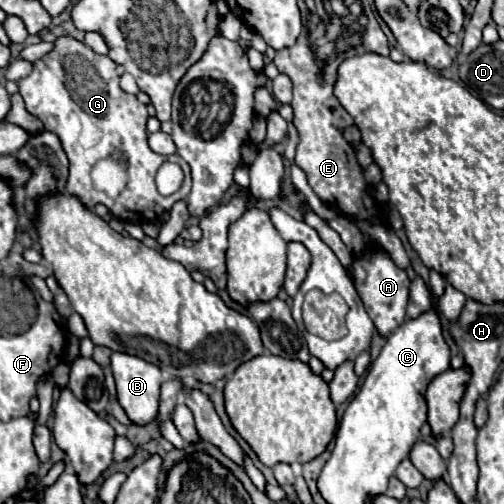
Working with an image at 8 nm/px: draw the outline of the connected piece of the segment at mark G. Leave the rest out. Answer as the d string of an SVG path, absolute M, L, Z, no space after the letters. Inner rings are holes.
M59 36L53 42L53 50L41 60L33 62L31 74L21 78L17 86L25 100L27 112L37 116L45 130L57 134L63 144L71 164L67 194L81 200L81 204L87 208L105 204L111 214L123 222L129 220L133 224L145 224L157 220L163 212L171 210L175 202L187 198L191 190L191 172L183 158L161 156L147 146L147 106L141 104L133 94L127 94L119 88L119 74L115 72L115 66L117 64L109 56L95 54L83 42L71 36ZM109 158L125 166L127 172L127 188L119 194L119 198L107 198L105 192L95 190L89 176L97 160ZM163 162L179 164L185 174L183 186L171 194L171 198L163 198L155 188L155 174Z

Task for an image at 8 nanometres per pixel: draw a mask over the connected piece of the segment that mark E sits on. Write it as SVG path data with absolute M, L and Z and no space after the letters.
M307 28L297 38L297 44L285 50L279 50L275 56L277 70L287 74L293 82L293 102L291 108L295 112L293 124L299 134L295 164L305 172L309 186L313 192L335 210L351 218L367 218L377 224L385 224L383 214L377 214L377 206L367 192L367 182L363 178L363 170L355 158L353 148L343 138L343 128L351 126L351 116L343 110L339 100L333 96L333 82L337 74L337 66L347 58L347 54L339 54L335 60L319 62L315 52L309 46Z

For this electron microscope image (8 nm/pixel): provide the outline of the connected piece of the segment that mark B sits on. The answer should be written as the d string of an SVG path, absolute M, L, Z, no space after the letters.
M113 352L111 354L111 372L115 376L115 384L117 384L117 400L121 404L121 408L127 412L127 416L135 422L135 424L149 424L155 416L157 416L157 406L159 406L159 386L161 386L161 370L151 364L145 362L143 358L135 358L131 354L123 354L123 352Z

